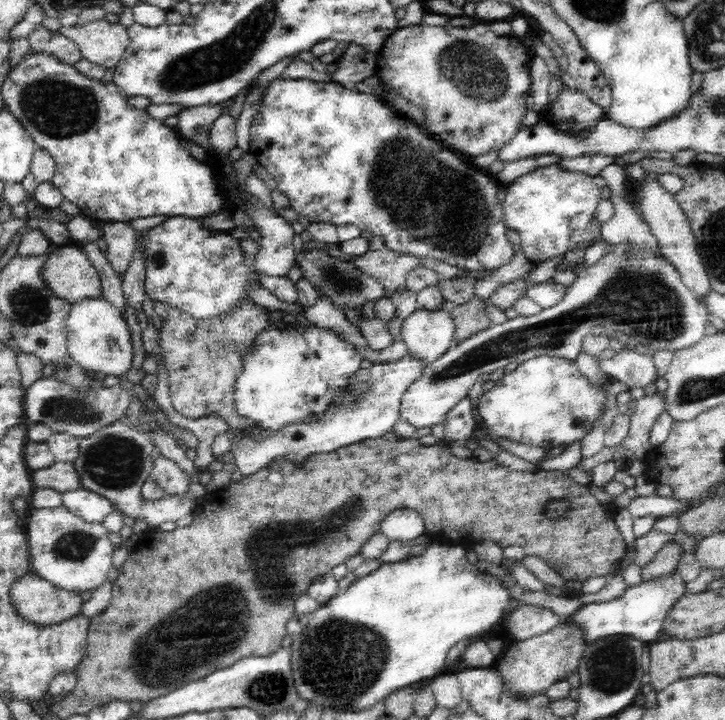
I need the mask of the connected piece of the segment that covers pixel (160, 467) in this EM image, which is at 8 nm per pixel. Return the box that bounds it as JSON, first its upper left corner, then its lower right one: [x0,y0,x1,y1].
[148,456,190,495]

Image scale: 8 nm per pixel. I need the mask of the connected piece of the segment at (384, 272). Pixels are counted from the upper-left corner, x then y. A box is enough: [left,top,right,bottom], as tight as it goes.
[351,250,421,294]

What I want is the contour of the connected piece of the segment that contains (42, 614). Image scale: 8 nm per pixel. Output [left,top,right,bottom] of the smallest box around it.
[12,571,84,625]

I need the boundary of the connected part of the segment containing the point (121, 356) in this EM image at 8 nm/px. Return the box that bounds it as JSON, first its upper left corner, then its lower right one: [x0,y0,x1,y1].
[66,297,134,377]

